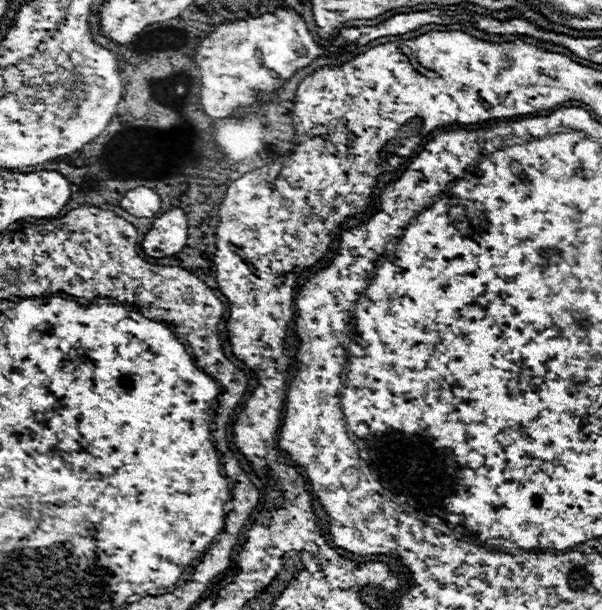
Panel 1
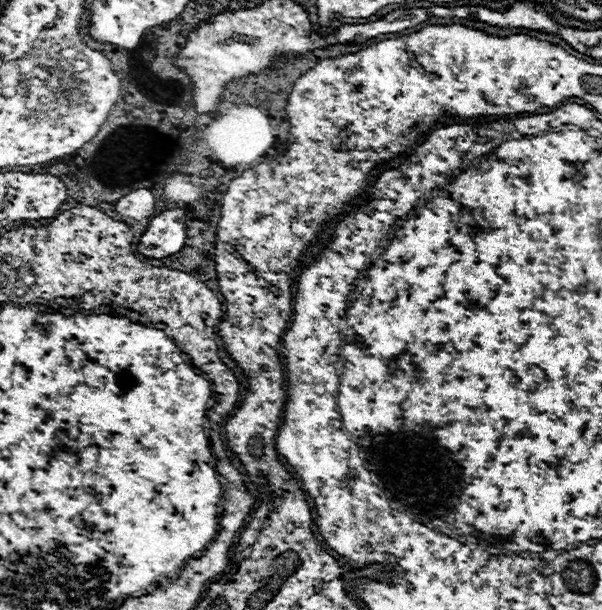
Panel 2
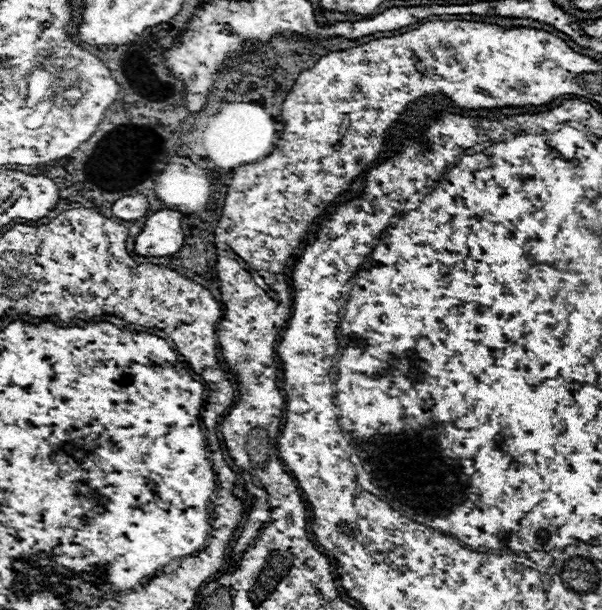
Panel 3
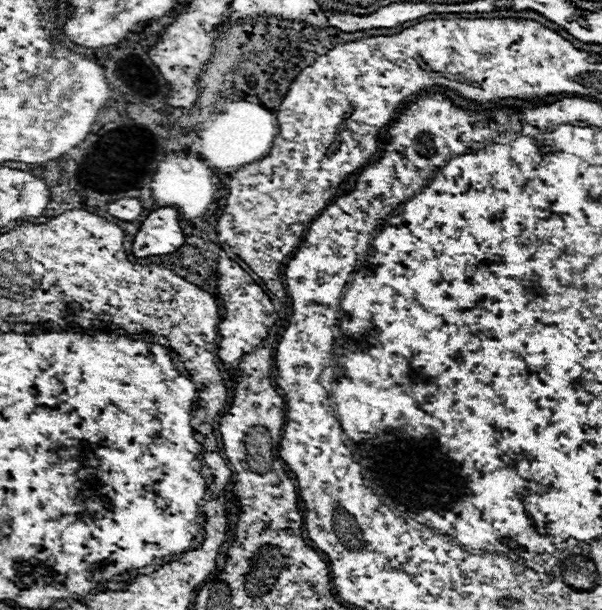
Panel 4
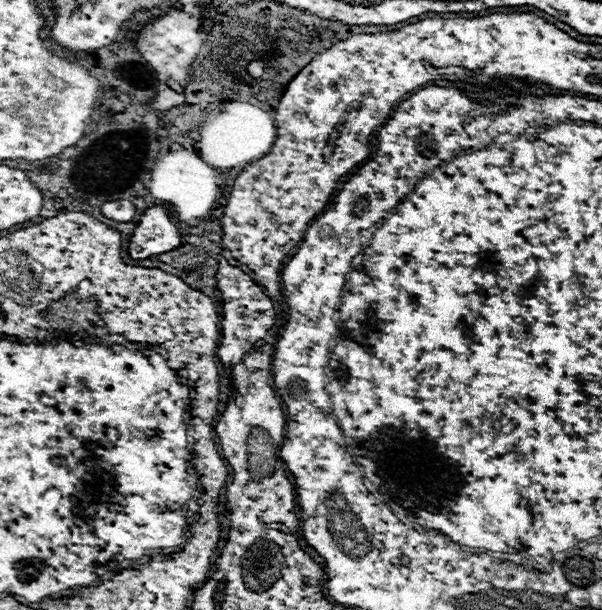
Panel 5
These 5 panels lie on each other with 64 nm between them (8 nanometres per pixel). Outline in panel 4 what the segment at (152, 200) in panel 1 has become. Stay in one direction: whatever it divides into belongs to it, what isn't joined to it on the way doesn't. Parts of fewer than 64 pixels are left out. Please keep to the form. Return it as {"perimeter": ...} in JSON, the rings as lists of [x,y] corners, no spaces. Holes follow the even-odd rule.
{"perimeter":[[[122,198],[122,200],[110,202],[108,204],[108,212],[114,218],[118,218],[118,220],[134,222],[134,220],[140,218],[140,214],[144,212],[144,208],[142,208],[142,202],[138,198]]]}

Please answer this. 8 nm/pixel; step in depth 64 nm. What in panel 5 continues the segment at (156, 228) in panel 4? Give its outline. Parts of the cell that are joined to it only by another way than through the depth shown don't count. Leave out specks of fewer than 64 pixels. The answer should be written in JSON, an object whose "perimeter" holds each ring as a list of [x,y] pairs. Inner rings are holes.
{"perimeter":[[[154,206],[140,216],[128,246],[128,254],[134,260],[158,256],[180,246],[182,234],[174,226],[170,214],[170,206]]]}

